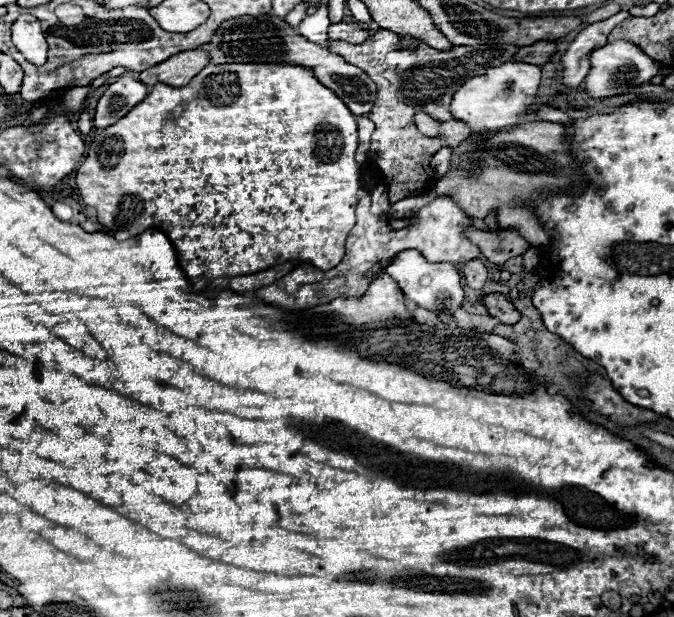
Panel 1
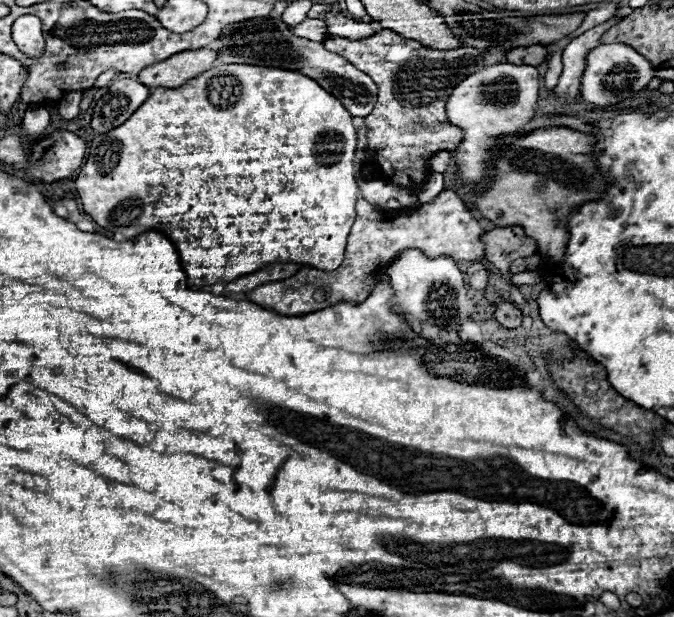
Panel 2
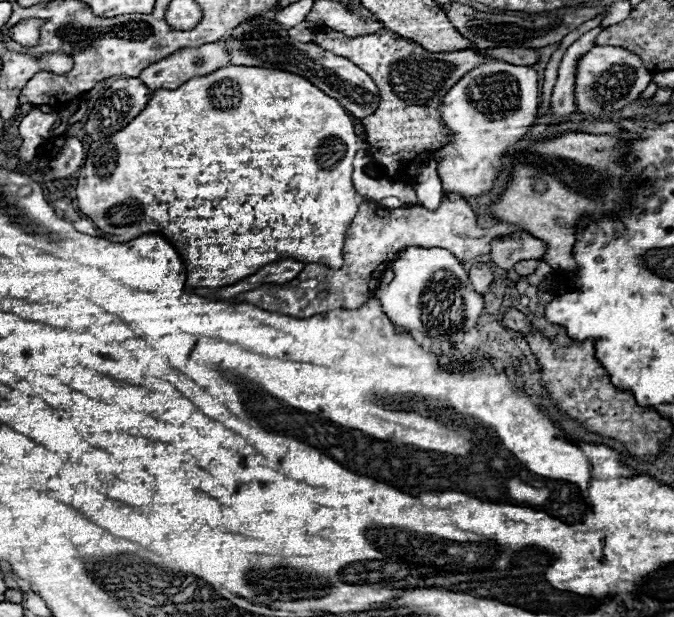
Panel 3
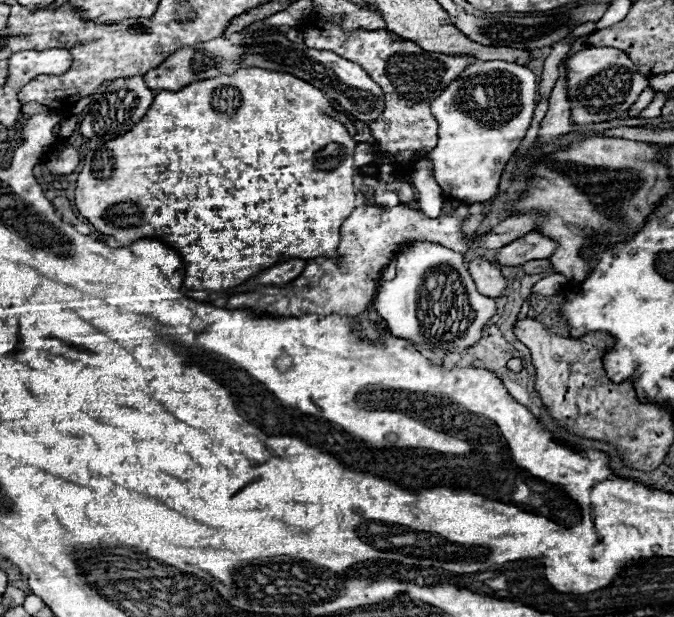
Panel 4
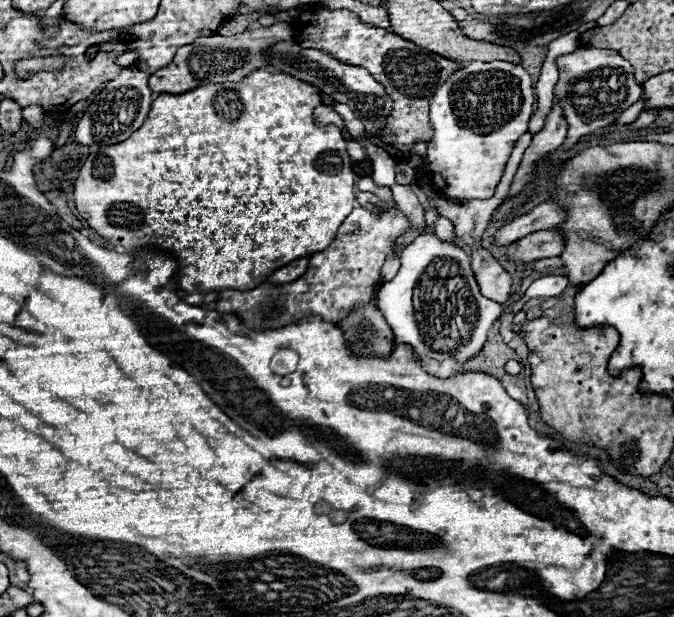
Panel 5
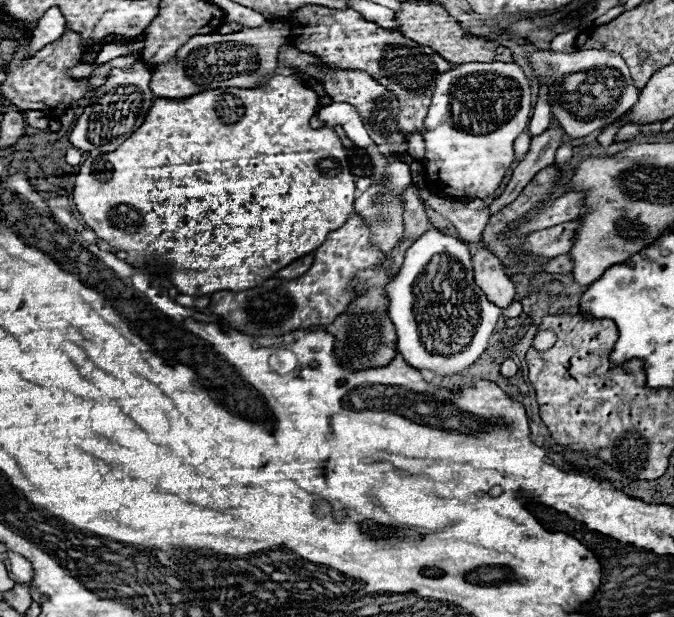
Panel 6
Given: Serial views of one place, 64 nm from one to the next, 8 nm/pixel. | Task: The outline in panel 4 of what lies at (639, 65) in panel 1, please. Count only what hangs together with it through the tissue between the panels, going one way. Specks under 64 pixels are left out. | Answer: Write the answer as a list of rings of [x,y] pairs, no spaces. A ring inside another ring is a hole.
[[[592,46],[588,50],[578,50],[576,54],[570,54],[564,62],[568,70],[566,84],[568,84],[568,98],[572,110],[572,124],[578,124],[580,130],[588,130],[590,124],[600,124],[620,118],[622,112],[626,112],[636,102],[640,92],[648,86],[648,78],[638,74],[632,60],[616,48]],[[590,84],[598,84],[598,86],[590,86]],[[586,86],[590,86],[592,92],[590,94],[586,92],[584,96],[582,92]]]

